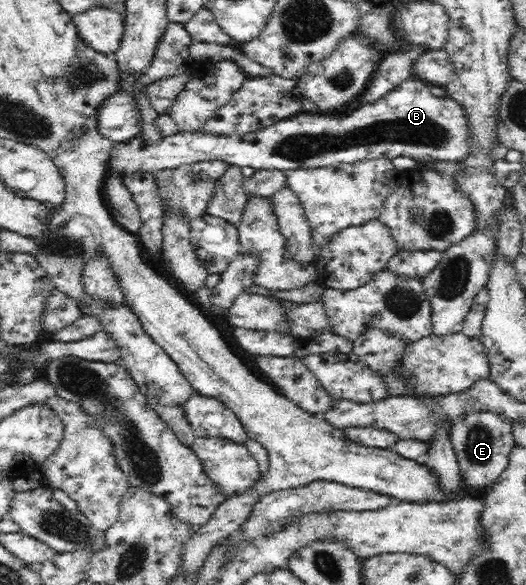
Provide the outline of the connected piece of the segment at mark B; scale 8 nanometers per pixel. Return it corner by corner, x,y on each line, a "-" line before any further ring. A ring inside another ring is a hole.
411,75
405,82
388,91
372,102
365,102
351,115
335,117
327,113
307,113
301,111
295,116
275,122
263,129
246,134
215,135
205,131
178,131
176,134
161,137
157,141
147,140
142,135
135,135
125,141
112,141
106,159
108,173
118,173
123,177
139,174
154,174
157,171
175,167
193,167
194,163
204,159
217,158
236,166
249,166
256,170
290,170
310,167
337,165
339,162
353,163
367,158
410,157
420,163
437,160
465,162
467,157
483,153
485,157
497,161
507,155
509,148
501,140
492,142
491,146
481,146
475,141
475,133
471,126
470,113
453,96
435,96
422,79

